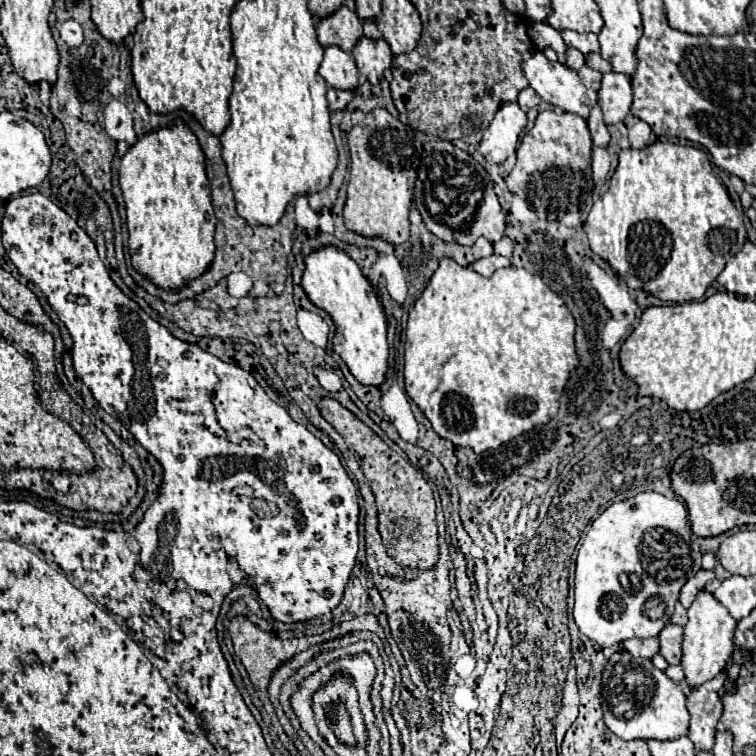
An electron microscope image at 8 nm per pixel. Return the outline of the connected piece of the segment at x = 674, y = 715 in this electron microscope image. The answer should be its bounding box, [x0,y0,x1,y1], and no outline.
[601,651,689,739]

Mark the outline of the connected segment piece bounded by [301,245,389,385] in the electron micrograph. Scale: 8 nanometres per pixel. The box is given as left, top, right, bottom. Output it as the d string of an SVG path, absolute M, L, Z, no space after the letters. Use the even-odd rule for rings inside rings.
M323 245L303 259L301 285L313 305L329 313L335 325L333 351L345 361L353 377L363 385L381 385L387 373L387 321L383 307L359 265L339 247Z

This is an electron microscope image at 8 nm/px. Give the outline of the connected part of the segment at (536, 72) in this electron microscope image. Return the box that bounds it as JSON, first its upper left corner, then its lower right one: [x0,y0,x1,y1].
[523,51,597,119]

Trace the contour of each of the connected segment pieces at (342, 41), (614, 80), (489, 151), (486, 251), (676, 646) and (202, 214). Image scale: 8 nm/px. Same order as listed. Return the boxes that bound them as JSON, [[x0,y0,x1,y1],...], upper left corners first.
[[317,5,363,51],[599,73,633,125],[479,103,527,163],[473,237,493,259],[659,623,683,665],[119,119,215,289]]

